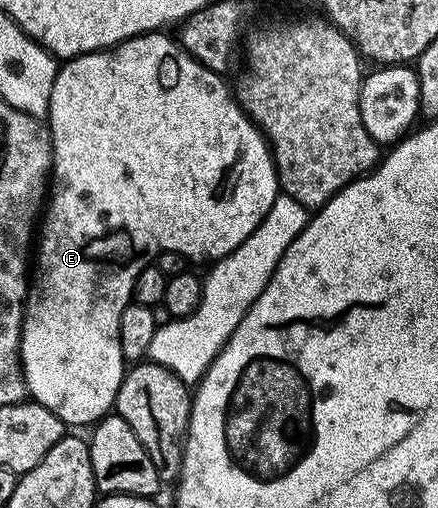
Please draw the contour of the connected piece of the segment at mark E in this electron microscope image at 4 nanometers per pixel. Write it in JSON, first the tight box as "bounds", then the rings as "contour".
{"bounds":[19,32,281,428],"contour":[[[163,32],[143,34],[139,38],[121,43],[110,52],[86,54],[64,61],[53,84],[49,115],[51,143],[55,153],[53,193],[41,222],[41,237],[37,242],[37,273],[27,296],[19,355],[23,361],[23,379],[28,395],[35,404],[59,417],[67,428],[94,427],[116,409],[115,401],[118,400],[125,377],[125,359],[121,352],[121,316],[132,305],[137,276],[141,276],[143,269],[159,260],[162,254],[180,254],[191,262],[220,262],[237,252],[237,248],[241,248],[241,244],[245,244],[245,240],[249,240],[249,236],[253,236],[253,232],[261,228],[265,216],[269,216],[269,208],[273,208],[281,193],[279,173],[275,167],[275,157],[271,155],[271,147],[263,131],[239,105],[239,99],[232,87],[230,90],[220,75],[202,66],[174,37],[171,39],[166,38],[167,36]]]}

